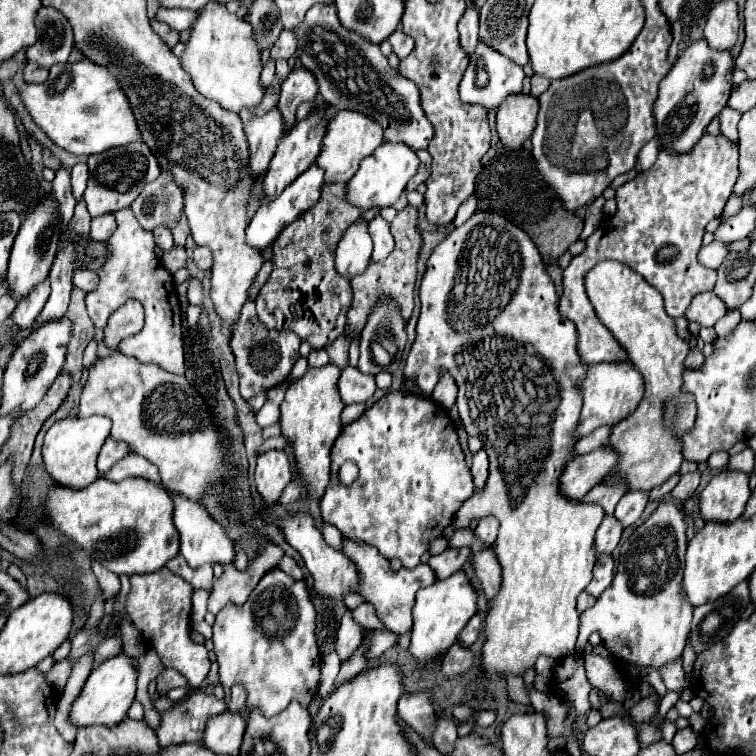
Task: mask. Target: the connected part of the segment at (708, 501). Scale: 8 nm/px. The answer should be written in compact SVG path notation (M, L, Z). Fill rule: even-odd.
M719 472L701 492L701 516L705 522L733 522L745 510L751 496L745 472Z

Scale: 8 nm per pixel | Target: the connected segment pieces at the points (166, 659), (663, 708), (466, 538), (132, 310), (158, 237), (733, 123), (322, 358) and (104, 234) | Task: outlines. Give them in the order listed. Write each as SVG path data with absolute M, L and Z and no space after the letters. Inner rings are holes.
M161 568L159 572L151 572L147 576L130 576L129 610L131 610L131 622L133 626L145 636L145 640L151 644L151 648L159 654L165 668L179 670L189 682L193 682L193 688L201 686L205 676L209 674L211 662L207 656L207 648L203 644L195 644L191 640L191 594L193 588L177 574L169 572L167 568Z
M669 691L665 696L661 697L659 711L658 711L658 720L662 720L667 712L672 708L679 698L679 694L674 691Z
M461 528L461 530L455 530L453 536L449 538L449 546L469 546L471 552L479 552L479 550L485 550L483 546L479 546L481 542L475 540L473 536L473 530L471 528Z
M129 300L127 304L117 308L109 316L107 326L103 330L103 342L109 348L117 348L121 340L125 340L127 336L137 334L141 330L141 326L143 326L141 304L135 302L135 300Z
M155 228L153 236L155 236L155 242L157 242L157 248L161 248L163 252L167 252L173 246L173 238L171 238L169 228Z
M723 108L719 114L719 120L721 120L721 134L727 136L733 144L739 144L737 124L741 120L741 112L735 112L733 108Z
M311 350L311 354L307 356L307 362L311 368L313 366L325 366L329 362L329 356L325 350Z
M103 214L91 220L91 240L93 242L105 242L111 232L115 232L115 218L113 214Z

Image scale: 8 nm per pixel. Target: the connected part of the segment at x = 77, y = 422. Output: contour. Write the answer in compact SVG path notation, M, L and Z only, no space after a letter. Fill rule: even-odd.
M87 416L87 418L63 418L55 422L45 434L43 442L43 470L51 476L51 480L59 486L83 488L89 486L97 476L97 454L109 436L111 420L105 416Z

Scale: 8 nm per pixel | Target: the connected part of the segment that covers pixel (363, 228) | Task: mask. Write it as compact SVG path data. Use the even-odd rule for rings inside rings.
M363 220L353 222L337 246L337 256L335 256L337 272L345 278L363 274L367 270L367 264L371 262L371 252L373 252L373 242L367 232L367 222Z

